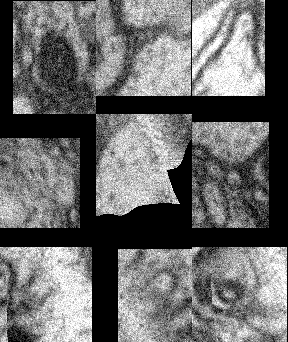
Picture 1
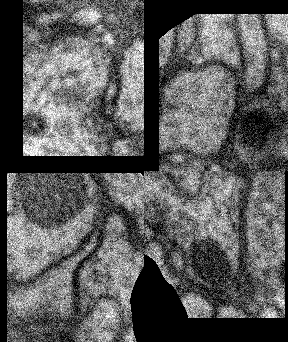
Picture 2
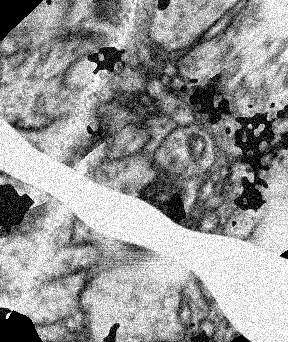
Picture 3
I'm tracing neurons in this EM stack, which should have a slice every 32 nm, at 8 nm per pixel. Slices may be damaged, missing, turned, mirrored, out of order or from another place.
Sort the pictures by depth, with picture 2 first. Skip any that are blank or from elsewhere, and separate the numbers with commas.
2, 3, 1

